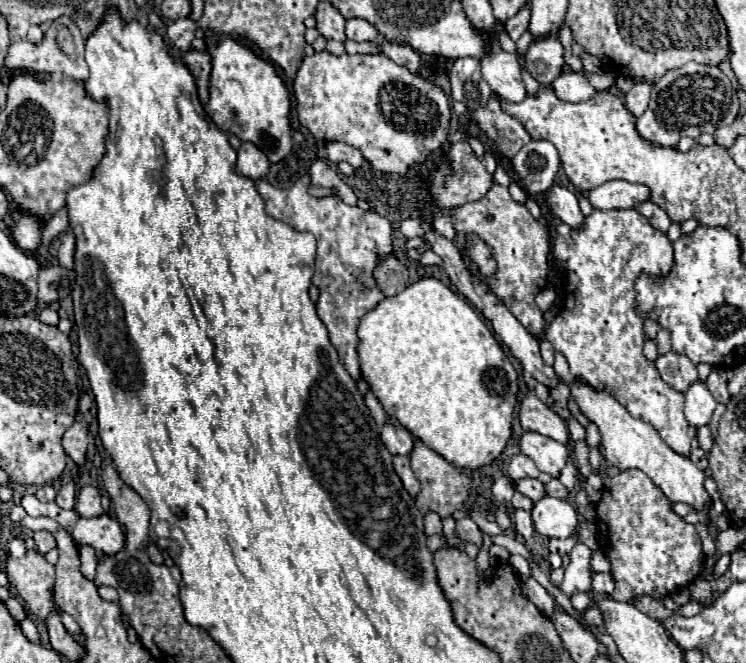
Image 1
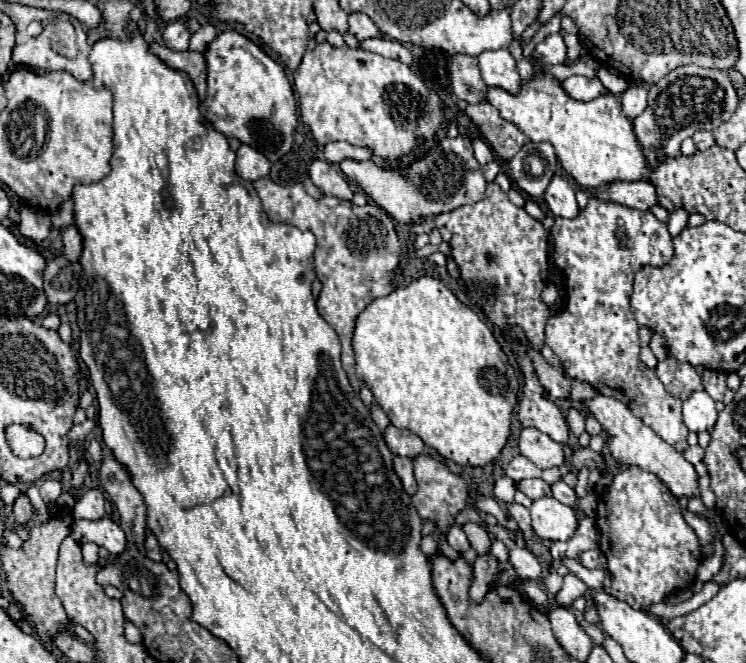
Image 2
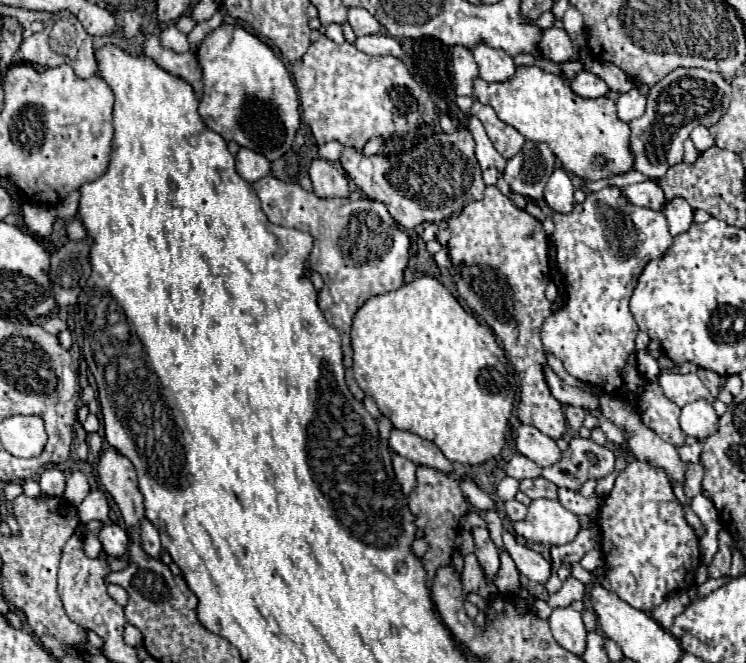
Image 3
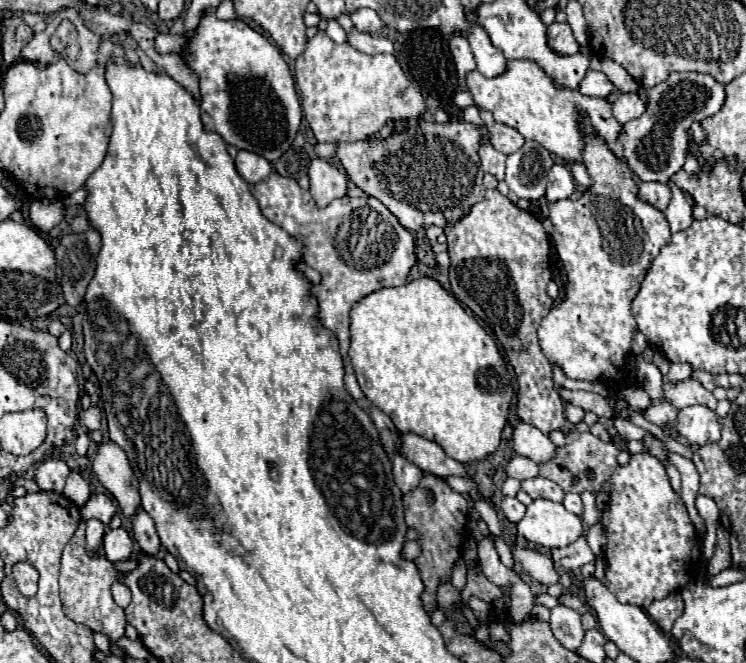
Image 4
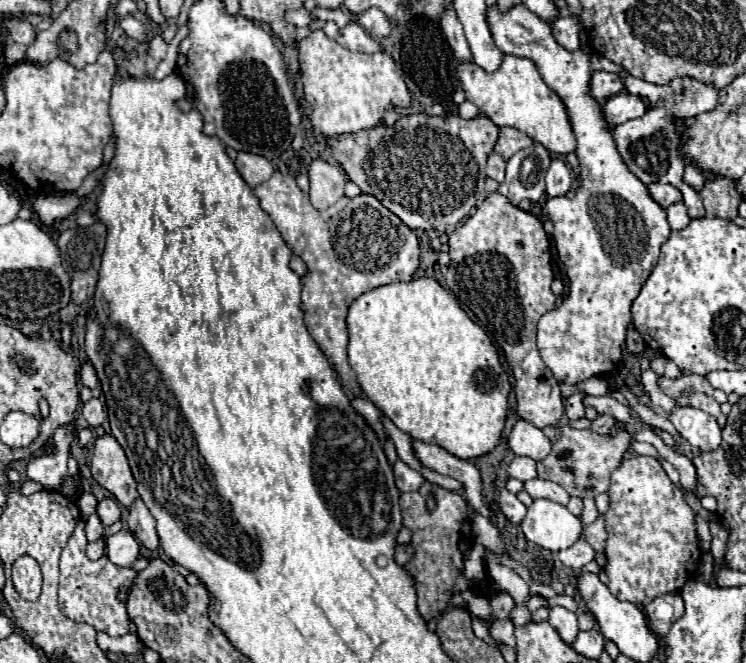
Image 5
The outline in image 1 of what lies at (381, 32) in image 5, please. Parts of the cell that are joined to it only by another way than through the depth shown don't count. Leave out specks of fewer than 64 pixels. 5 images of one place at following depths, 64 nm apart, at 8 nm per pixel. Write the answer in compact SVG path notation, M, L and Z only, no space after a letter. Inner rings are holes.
M350 18L346 22L346 36L356 42L376 42L380 40L378 30L364 18Z

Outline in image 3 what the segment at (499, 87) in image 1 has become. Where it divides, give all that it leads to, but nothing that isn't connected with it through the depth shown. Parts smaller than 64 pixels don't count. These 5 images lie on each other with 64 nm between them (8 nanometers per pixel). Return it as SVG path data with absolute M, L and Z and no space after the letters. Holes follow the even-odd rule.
M484 42L476 44L472 48L472 54L474 54L474 60L478 62L480 78L484 78L488 82L508 80L508 76L512 76L512 72L516 70L514 60L504 50L490 48Z

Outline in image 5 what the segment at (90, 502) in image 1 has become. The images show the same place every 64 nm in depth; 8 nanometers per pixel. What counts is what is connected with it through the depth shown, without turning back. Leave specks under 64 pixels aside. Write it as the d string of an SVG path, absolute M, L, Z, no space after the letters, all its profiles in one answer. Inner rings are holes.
M104 498L102 502L98 502L96 514L100 516L100 520L102 520L102 524L104 524L104 526L112 526L112 524L114 524L114 522L118 522L118 520L120 520L120 516L122 516L122 512L120 512L118 504L116 504L114 500L110 500L110 498Z

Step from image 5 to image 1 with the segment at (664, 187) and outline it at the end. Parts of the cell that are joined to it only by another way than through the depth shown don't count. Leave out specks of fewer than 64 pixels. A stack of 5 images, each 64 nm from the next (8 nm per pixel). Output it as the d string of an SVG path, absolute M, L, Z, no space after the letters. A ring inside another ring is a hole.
M610 180L590 190L590 204L600 210L638 208L650 200L650 188L644 184L630 184L624 180Z

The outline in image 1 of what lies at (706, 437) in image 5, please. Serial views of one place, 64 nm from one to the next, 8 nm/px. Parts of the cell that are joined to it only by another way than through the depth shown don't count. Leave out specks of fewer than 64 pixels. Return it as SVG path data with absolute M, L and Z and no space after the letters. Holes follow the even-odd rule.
M696 382L692 384L692 388L688 388L686 402L684 402L684 416L690 426L694 428L708 426L712 420L714 408L716 408L716 400L712 398L704 382Z

